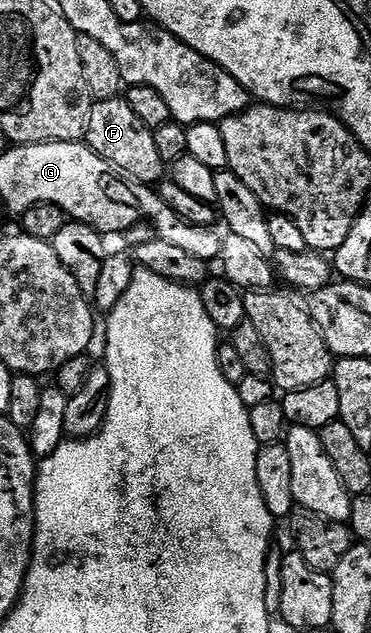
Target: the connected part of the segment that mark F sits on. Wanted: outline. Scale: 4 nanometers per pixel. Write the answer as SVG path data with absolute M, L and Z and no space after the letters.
M124 97L99 99L94 102L89 114L89 127L85 131L84 142L122 175L140 183L157 185L166 178L167 164L163 157L159 157L159 149L155 149L153 132L154 128L139 121L139 117L131 110L131 105L127 105Z

